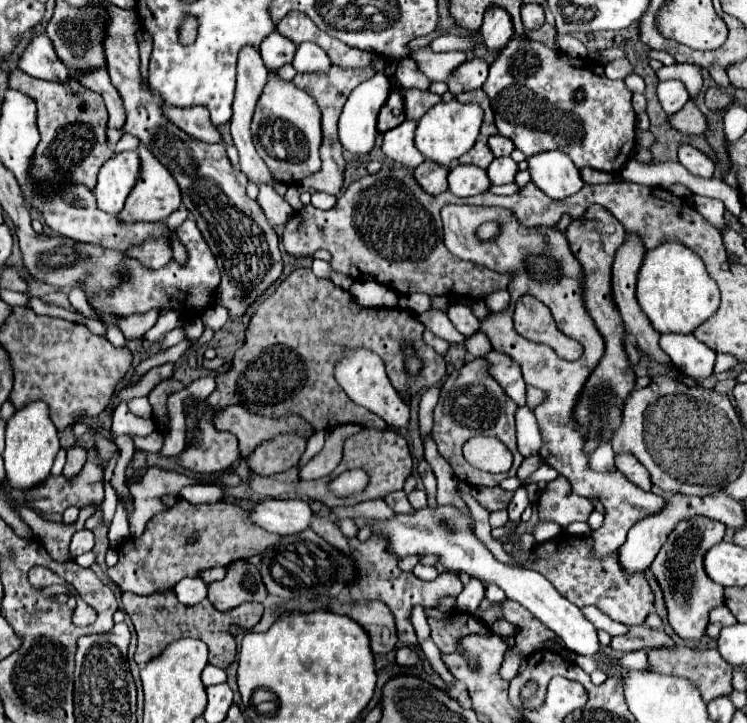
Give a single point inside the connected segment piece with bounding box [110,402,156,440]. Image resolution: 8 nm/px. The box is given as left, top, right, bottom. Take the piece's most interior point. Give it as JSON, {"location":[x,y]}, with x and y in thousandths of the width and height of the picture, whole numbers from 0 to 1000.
{"location":[166,584]}

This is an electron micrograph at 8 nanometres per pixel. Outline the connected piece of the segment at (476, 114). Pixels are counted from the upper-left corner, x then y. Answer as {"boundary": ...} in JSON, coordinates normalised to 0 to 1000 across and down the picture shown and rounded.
{"boundary":[[[613,138],[589,141],[562,163],[557,177],[557,205],[573,221],[581,221],[592,230],[602,230],[635,202],[643,185],[643,172],[645,172],[645,149],[640,144],[618,144]]]}

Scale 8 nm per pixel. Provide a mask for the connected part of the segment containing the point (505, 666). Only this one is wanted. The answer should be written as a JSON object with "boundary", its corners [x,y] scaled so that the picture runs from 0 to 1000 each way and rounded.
{"boundary":[[[685,905],[685,907],[677,907],[675,916],[672,916],[672,924],[669,924],[669,935],[675,941],[685,941],[691,932],[693,932],[693,924],[696,918],[701,916],[701,905]]]}

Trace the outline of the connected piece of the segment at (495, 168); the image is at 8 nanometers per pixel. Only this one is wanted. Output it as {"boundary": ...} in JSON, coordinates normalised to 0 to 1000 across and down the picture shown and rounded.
{"boundary":[[[677,216],[677,219],[661,219],[661,224],[653,230],[653,243],[659,254],[683,254],[688,252],[688,243],[693,238],[693,227]]]}

